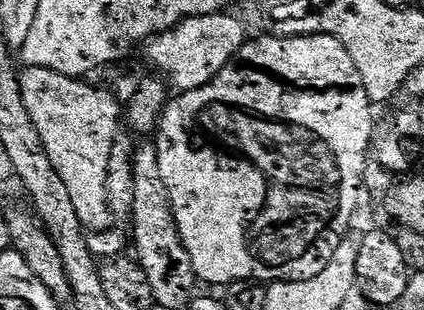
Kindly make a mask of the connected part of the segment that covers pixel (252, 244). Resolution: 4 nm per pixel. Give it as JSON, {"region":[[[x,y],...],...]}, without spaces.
{"region":[[[322,33],[306,37],[264,36],[258,41],[246,40],[227,67],[219,71],[216,79],[190,93],[181,93],[178,101],[170,100],[161,112],[161,121],[155,130],[159,175],[165,184],[169,206],[173,209],[173,222],[177,224],[191,267],[198,282],[205,284],[206,281],[218,287],[234,285],[236,281],[272,283],[315,279],[315,275],[331,263],[331,255],[335,255],[342,241],[346,240],[348,233],[345,232],[353,221],[357,200],[363,197],[365,156],[369,153],[369,142],[375,132],[373,113],[369,110],[371,102],[363,87],[363,79],[359,79],[359,71],[355,71],[355,63],[351,63],[351,55],[347,55],[347,47],[343,47],[343,43]]]}

